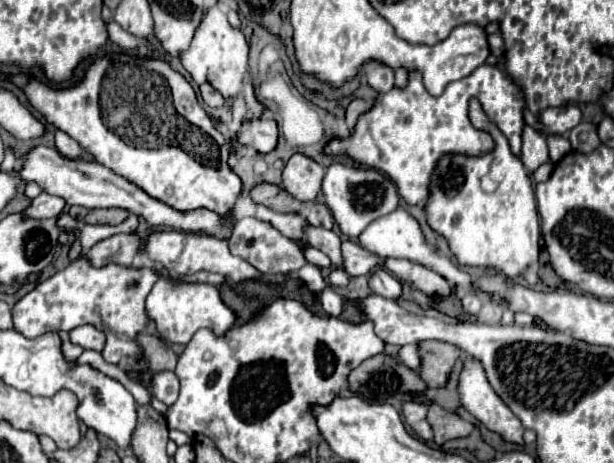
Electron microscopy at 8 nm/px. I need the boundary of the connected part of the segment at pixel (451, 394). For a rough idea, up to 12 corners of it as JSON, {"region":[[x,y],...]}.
{"region":[[463,360],[455,364],[449,384],[425,392],[431,402],[449,412],[461,406],[457,386]]}

